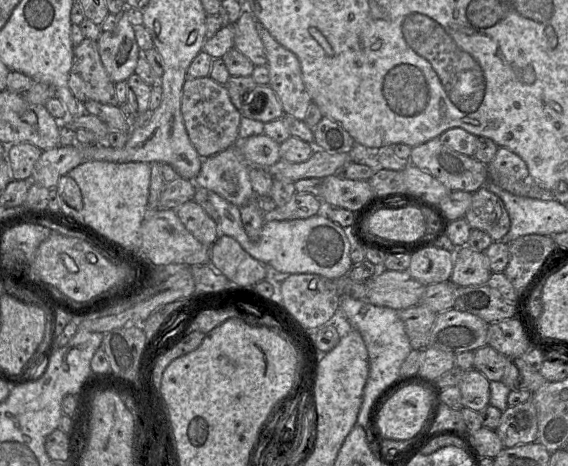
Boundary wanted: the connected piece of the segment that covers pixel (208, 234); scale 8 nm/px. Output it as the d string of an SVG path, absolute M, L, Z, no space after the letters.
M194 200L180 206L176 213L185 228L202 244L212 246L219 237L217 224Z

